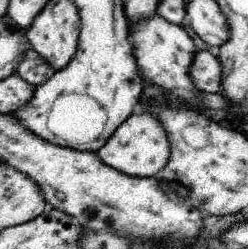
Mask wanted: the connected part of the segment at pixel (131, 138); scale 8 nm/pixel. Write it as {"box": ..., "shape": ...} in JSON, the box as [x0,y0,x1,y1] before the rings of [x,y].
{"box":[96,110,170,178],"shape":[[[138,110],[110,136],[110,140],[96,154],[104,164],[118,172],[136,178],[154,178],[170,162],[170,140],[162,122],[154,114]]]}

